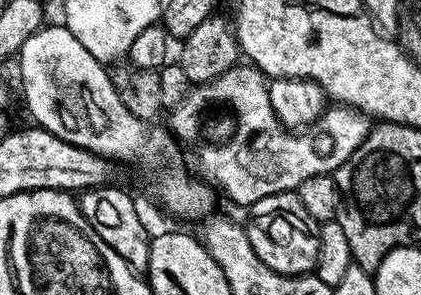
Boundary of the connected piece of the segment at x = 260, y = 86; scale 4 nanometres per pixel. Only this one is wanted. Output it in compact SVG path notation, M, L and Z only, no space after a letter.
M253 65L233 67L212 81L191 86L184 101L172 108L169 115L169 130L190 154L195 169L199 171L195 172L221 194L223 191L232 202L243 205L260 201L260 197L272 197L272 193L294 191L300 181L308 181L308 177L331 174L340 165L344 165L348 157L352 157L372 126L371 120L362 112L352 107L330 105L315 123L305 129L283 127L270 104L267 76Z

